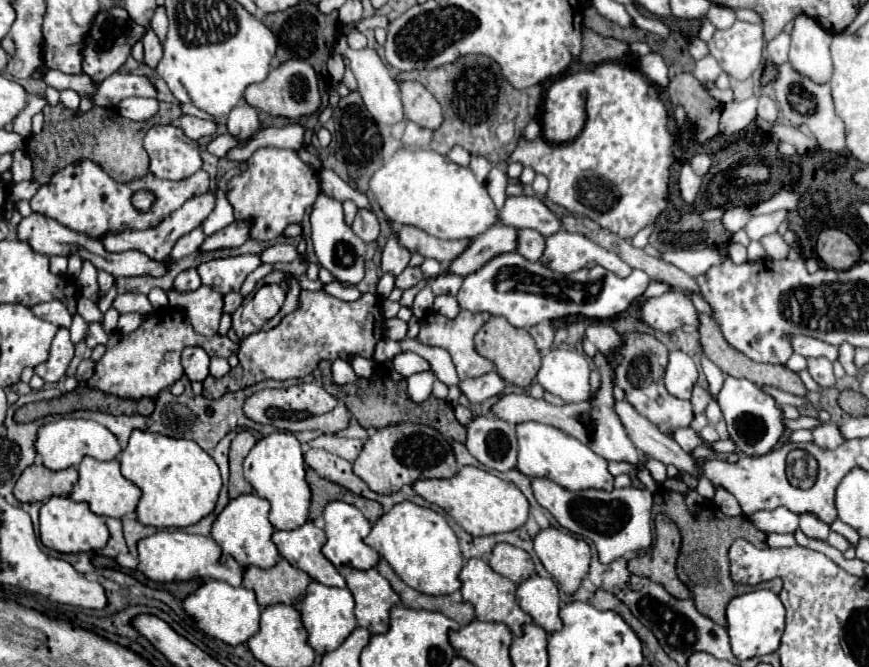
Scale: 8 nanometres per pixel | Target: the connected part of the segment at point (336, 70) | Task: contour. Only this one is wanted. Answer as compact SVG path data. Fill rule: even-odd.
M333 54L327 62L327 68L329 68L329 74L333 80L341 80L343 78L343 72L345 72L345 62L339 54Z

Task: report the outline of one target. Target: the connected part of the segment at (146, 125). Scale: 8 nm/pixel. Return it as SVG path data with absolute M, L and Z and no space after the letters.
M161 102L159 112L145 122L131 122L123 118L115 108L107 110L99 106L79 116L77 110L69 110L63 104L47 104L43 108L43 114L43 130L31 136L25 144L25 152L33 160L33 180L37 180L39 184L47 184L53 178L53 174L57 174L61 168L77 160L93 160L111 178L115 178L115 182L131 182L149 172L149 158L143 148L143 136L155 124L173 124L173 120L179 120L181 106L179 102Z

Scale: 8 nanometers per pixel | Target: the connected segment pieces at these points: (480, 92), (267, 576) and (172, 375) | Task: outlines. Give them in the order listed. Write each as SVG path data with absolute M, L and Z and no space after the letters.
M465 56L459 58L451 64L439 66L435 70L411 70L411 72L399 72L395 76L397 82L407 82L407 80L415 80L421 82L443 106L443 114L445 114L445 122L443 122L443 130L449 132L449 138L437 138L437 142L433 142L433 150L437 154L447 154L453 146L463 146L465 150L469 150L471 154L483 156L493 164L505 162L507 156L513 152L515 148L515 140L507 146L503 146L497 140L497 126L503 122L513 122L515 124L515 138L525 130L525 126L529 124L529 120L533 120L537 106L543 100L543 86L531 86L525 90L515 90L507 78L501 74L499 64L489 58L489 56Z
M283 558L273 568L263 570L263 568L257 568L257 566L249 566L245 570L245 574L243 574L243 586L249 588L249 590L253 590L257 594L257 602L259 602L261 608L271 606L271 604L297 604L297 602L301 602L303 596L305 596L305 590L309 586L309 582L311 582L309 574L305 574L303 570L293 568Z
M173 308L155 310L153 314L145 316L143 324L135 332L131 334L113 332L109 336L107 350L103 358L95 364L95 372L87 384L105 394L113 394L127 400L155 398L161 390L171 388L183 376L181 352L185 346L203 346L203 350L209 356L219 358L229 358L239 350L239 344L231 342L227 336L215 334L211 338L203 338L193 330L191 322L187 322L187 316L181 314L179 310Z

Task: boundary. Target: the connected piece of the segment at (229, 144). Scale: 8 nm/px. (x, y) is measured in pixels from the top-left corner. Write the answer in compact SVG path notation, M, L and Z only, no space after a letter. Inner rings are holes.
M223 134L223 136L217 136L217 138L213 138L205 148L207 148L207 152L211 152L213 156L217 156L217 158L223 158L225 154L227 154L227 150L229 148L233 148L237 142L233 140L233 136L229 136L229 134Z

